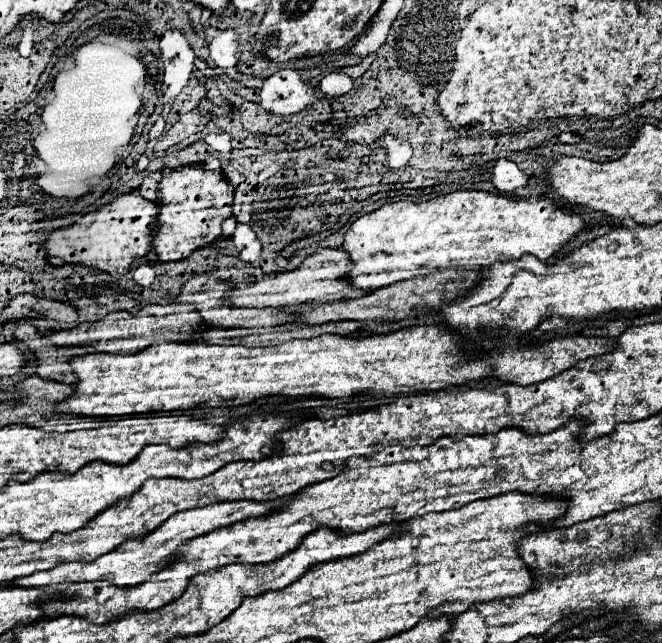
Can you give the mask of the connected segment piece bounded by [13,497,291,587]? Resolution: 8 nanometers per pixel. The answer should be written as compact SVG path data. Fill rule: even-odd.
M283 497L283 501L221 501L217 505L207 505L207 507L199 507L199 509L189 509L189 511L181 511L177 515L171 515L163 525L159 525L155 531L137 537L137 539L127 539L123 541L117 549L113 549L111 553L105 553L103 557L91 561L91 563L61 563L49 571L39 571L33 573L29 577L17 579L13 585L19 587L53 587L59 583L81 583L81 581L109 581L111 585L139 585L143 581L147 581L147 577L153 577L155 573L159 573L159 569L165 569L167 565L171 565L171 557L175 555L175 549L179 549L179 545L187 543L193 537L211 533L215 529L251 519L251 517L263 517L265 513L271 513L275 509L281 509L287 501L291 501L291 497Z

